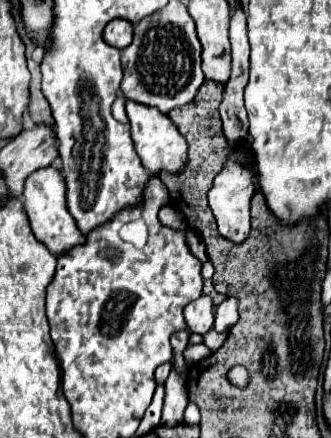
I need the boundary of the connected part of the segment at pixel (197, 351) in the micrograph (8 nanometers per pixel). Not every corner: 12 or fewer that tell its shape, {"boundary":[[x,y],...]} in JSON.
{"boundary":[[204,343],[188,345],[186,359],[206,359],[212,351]]}

